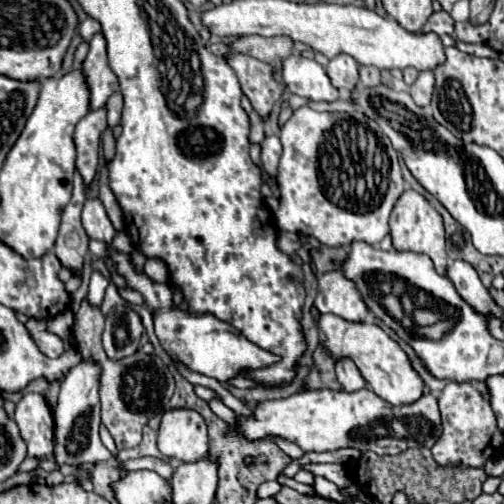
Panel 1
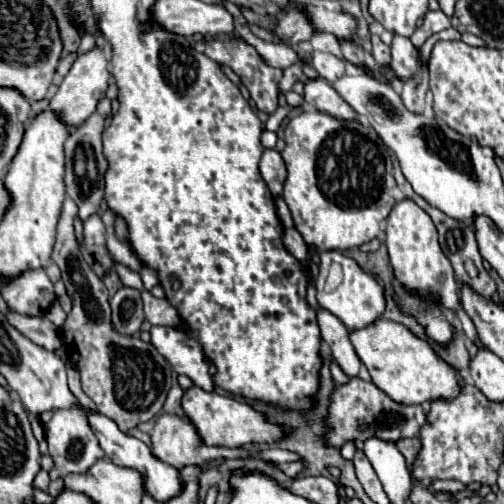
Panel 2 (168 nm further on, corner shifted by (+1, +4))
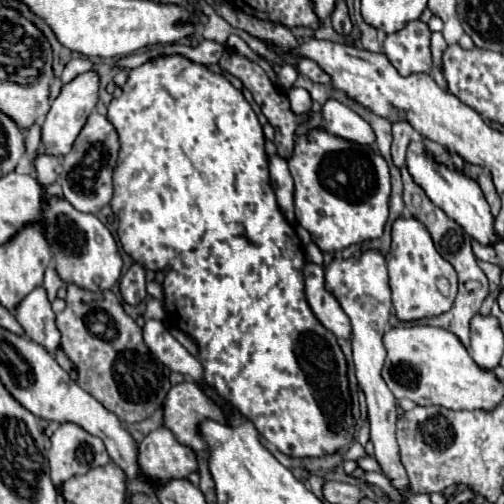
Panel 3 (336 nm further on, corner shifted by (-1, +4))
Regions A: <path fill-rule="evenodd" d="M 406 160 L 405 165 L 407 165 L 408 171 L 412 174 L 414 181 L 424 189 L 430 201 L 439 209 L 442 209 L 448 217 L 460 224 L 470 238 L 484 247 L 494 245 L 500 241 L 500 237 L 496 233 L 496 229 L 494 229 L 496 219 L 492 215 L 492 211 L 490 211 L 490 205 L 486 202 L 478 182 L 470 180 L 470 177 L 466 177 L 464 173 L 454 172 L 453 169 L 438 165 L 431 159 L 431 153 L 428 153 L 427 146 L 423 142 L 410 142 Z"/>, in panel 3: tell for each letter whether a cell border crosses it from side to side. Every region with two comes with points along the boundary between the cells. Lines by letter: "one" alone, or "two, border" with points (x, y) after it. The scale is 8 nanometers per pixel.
A: one

